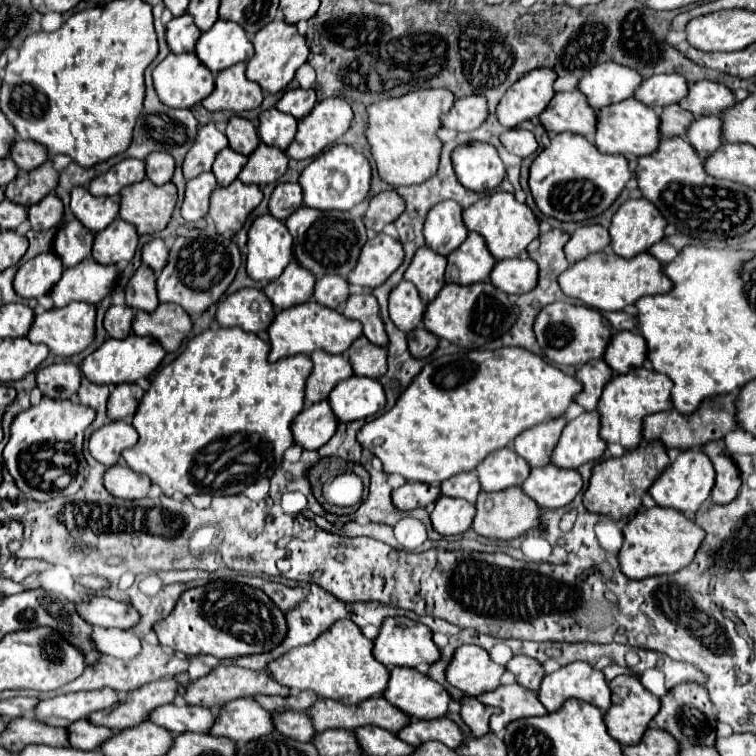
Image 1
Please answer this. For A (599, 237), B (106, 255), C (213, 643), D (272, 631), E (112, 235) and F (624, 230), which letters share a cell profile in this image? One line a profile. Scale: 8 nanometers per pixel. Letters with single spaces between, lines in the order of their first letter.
A
B E
C D
F

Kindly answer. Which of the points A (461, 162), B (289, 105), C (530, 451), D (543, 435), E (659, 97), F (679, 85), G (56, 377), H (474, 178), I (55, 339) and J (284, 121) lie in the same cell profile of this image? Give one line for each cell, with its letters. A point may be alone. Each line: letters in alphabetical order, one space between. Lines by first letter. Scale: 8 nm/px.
A H
B
C D
E F
G
I
J

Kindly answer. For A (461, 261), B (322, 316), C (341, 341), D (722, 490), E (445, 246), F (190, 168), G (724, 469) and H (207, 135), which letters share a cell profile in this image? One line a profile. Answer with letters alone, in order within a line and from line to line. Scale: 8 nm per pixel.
A
B C
D G
E
F H

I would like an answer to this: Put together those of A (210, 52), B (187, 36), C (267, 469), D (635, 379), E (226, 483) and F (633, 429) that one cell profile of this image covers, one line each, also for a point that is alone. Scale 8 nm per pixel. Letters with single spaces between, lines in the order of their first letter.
A
B
C E
D F

